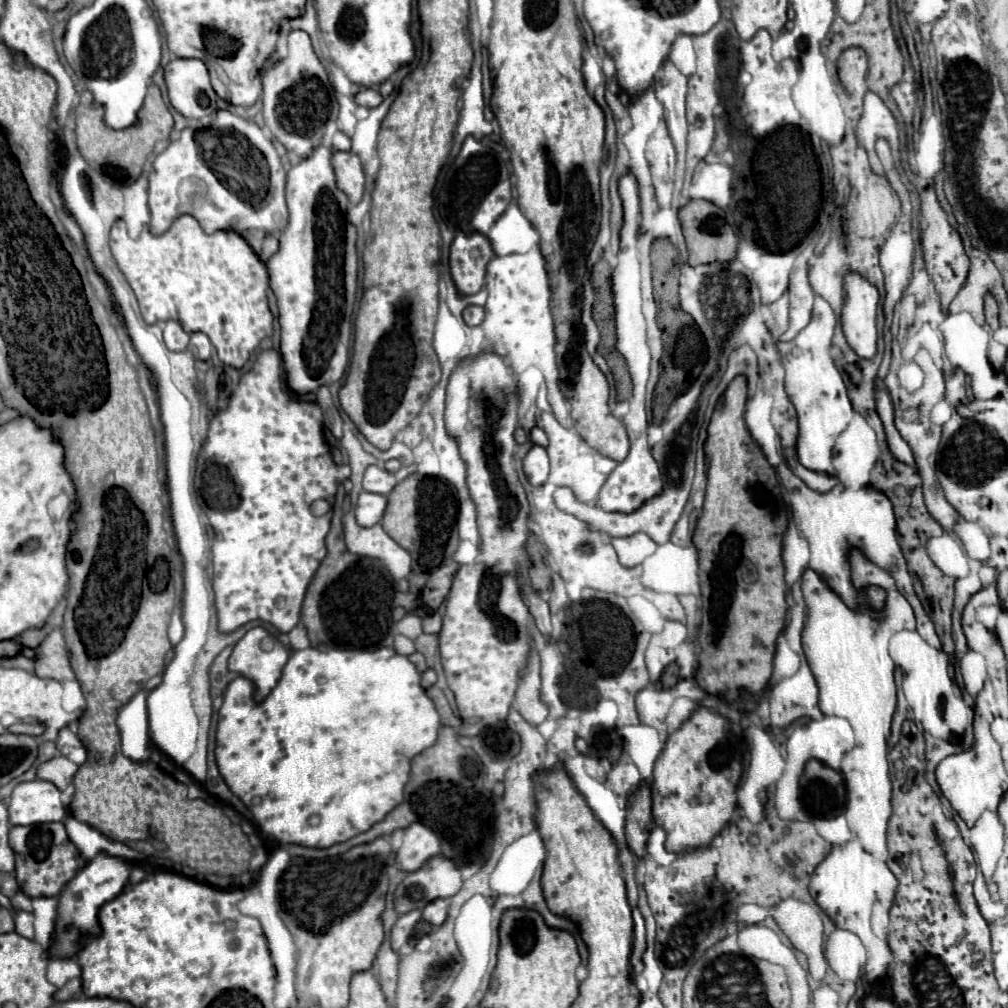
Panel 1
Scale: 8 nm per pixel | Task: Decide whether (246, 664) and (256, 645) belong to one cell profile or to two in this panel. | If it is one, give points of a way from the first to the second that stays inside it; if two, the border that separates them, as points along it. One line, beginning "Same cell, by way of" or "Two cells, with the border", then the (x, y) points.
Same cell, by way of (251, 654)

